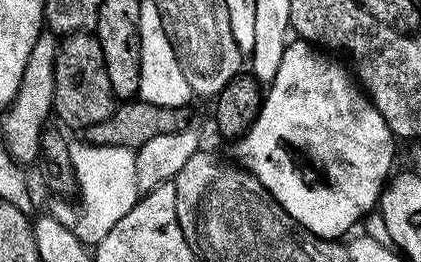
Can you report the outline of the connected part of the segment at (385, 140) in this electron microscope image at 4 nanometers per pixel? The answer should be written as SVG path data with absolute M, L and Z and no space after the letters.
M293 39L287 50L282 54L282 66L278 66L278 74L267 87L266 95L263 97L260 106L260 113L256 116L255 122L250 126L246 135L239 137L234 144L237 156L235 156L235 159L259 178L262 186L266 190L270 190L270 194L286 210L286 214L290 214L290 218L294 218L308 232L312 232L316 236L322 236L326 240L340 238L343 232L350 231L355 224L357 227L364 217L377 207L380 194L384 191L390 179L390 173L393 171L393 169L391 170L392 159L396 156L396 148L392 145L394 137L392 131L386 126L382 114L378 114L378 110L372 105L372 101L358 87L353 73L339 59L336 59L336 61L331 60L331 58L336 59L325 54L319 47L309 44L307 40Z

